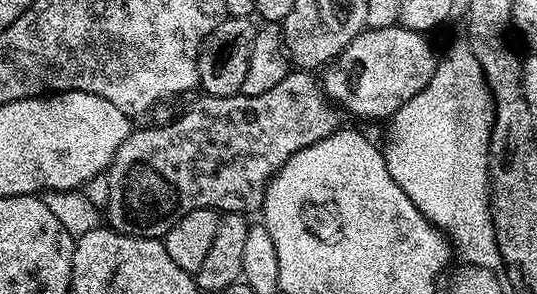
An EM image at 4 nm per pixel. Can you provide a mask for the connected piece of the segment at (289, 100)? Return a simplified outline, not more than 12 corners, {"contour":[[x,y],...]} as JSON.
{"contour":[[310,70],[204,94],[132,130],[109,226],[258,212],[293,153],[340,130]]}

